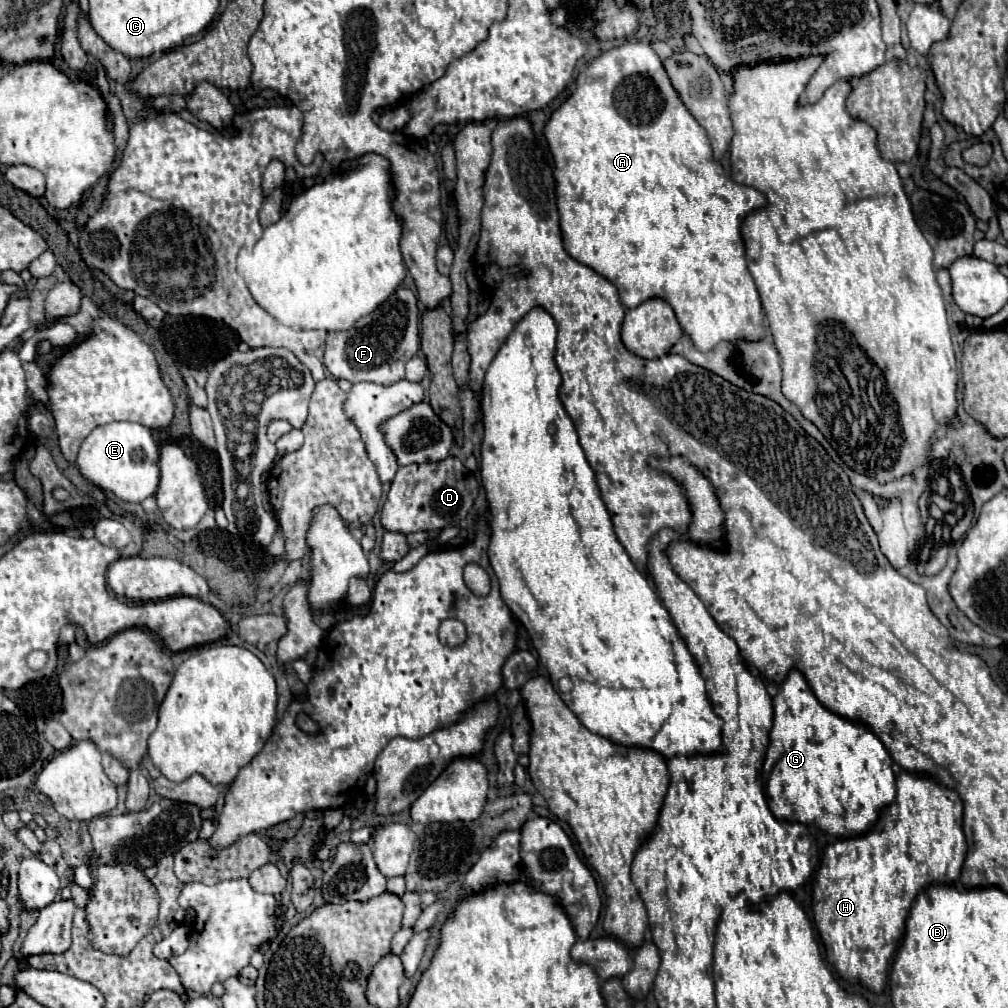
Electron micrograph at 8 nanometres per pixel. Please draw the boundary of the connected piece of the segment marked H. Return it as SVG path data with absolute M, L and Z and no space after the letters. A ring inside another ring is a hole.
M900 771L900 775L896 777L896 799L884 807L880 811L880 817L878 821L872 825L870 831L862 833L862 835L854 835L854 837L842 837L838 841L834 841L828 849L824 849L824 855L822 855L822 861L820 861L820 867L816 871L816 881L814 881L813 888L813 922L815 929L819 935L821 943L826 949L826 957L828 961L836 967L836 971L840 973L840 977L848 979L848 981L854 981L858 979L860 983L864 983L868 989L872 989L874 993L880 993L884 989L884 983L886 983L886 975L888 975L888 961L892 959L894 951L896 951L896 945L898 945L898 937L904 933L904 921L906 921L906 915L908 915L908 909L914 901L914 897L918 895L920 889L924 889L926 885L930 883L954 883L958 877L960 877L960 869L962 869L962 863L964 863L964 857L966 857L966 839L964 839L964 833L962 833L962 799L960 795L950 789L950 787L944 787L940 781L936 781L934 777L930 775L922 775L922 773L910 773L910 771Z

